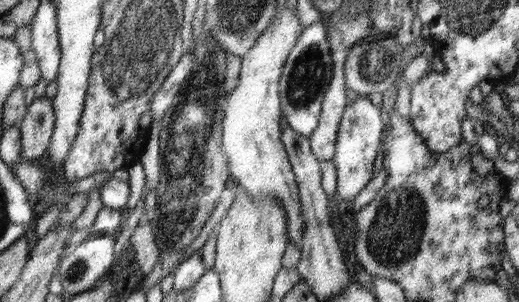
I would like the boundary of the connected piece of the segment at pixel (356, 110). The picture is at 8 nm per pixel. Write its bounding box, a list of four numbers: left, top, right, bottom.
[332,96,384,203]

